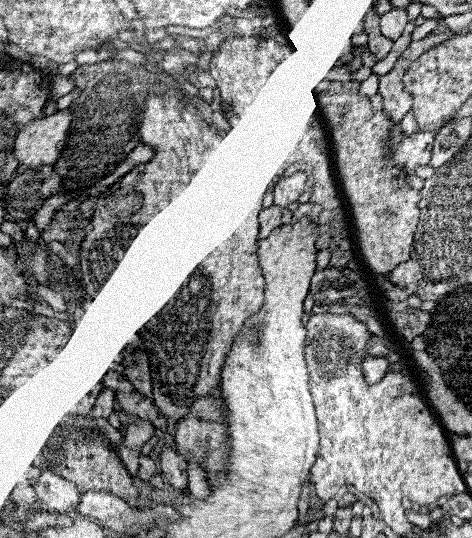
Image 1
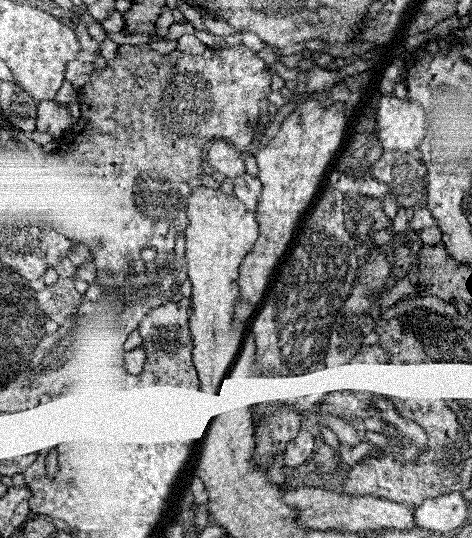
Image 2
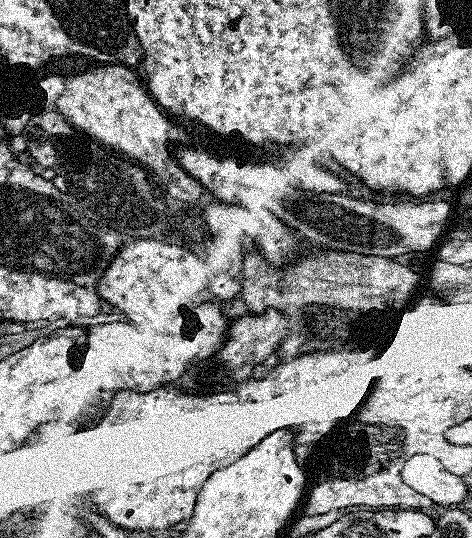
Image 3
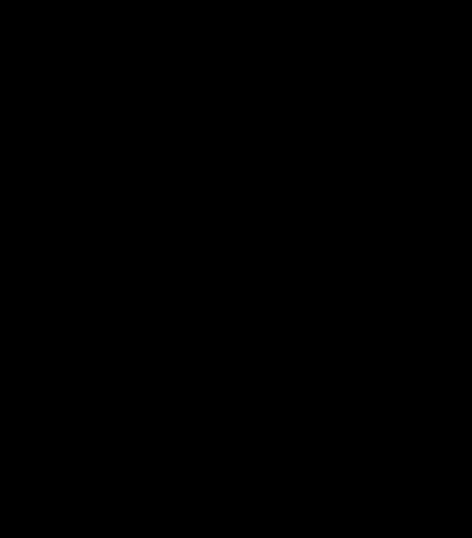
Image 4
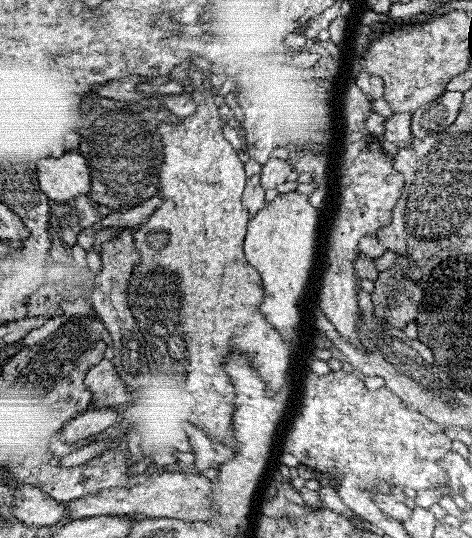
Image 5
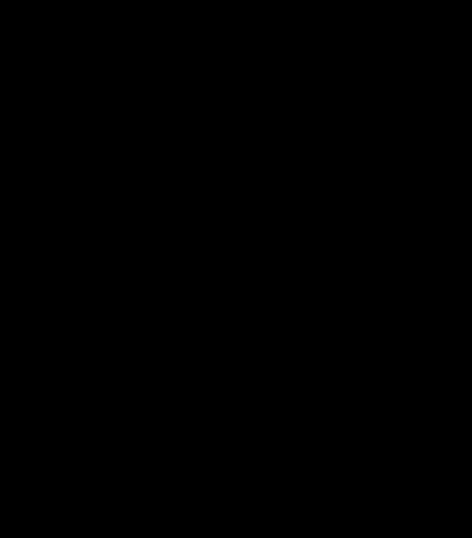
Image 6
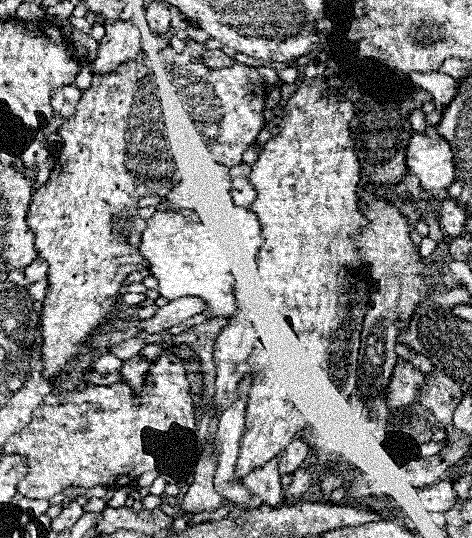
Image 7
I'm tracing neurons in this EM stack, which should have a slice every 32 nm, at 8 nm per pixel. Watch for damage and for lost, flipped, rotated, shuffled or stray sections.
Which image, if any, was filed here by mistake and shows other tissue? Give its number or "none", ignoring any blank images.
3

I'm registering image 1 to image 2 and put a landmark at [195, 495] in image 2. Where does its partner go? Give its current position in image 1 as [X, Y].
[308, 495]

